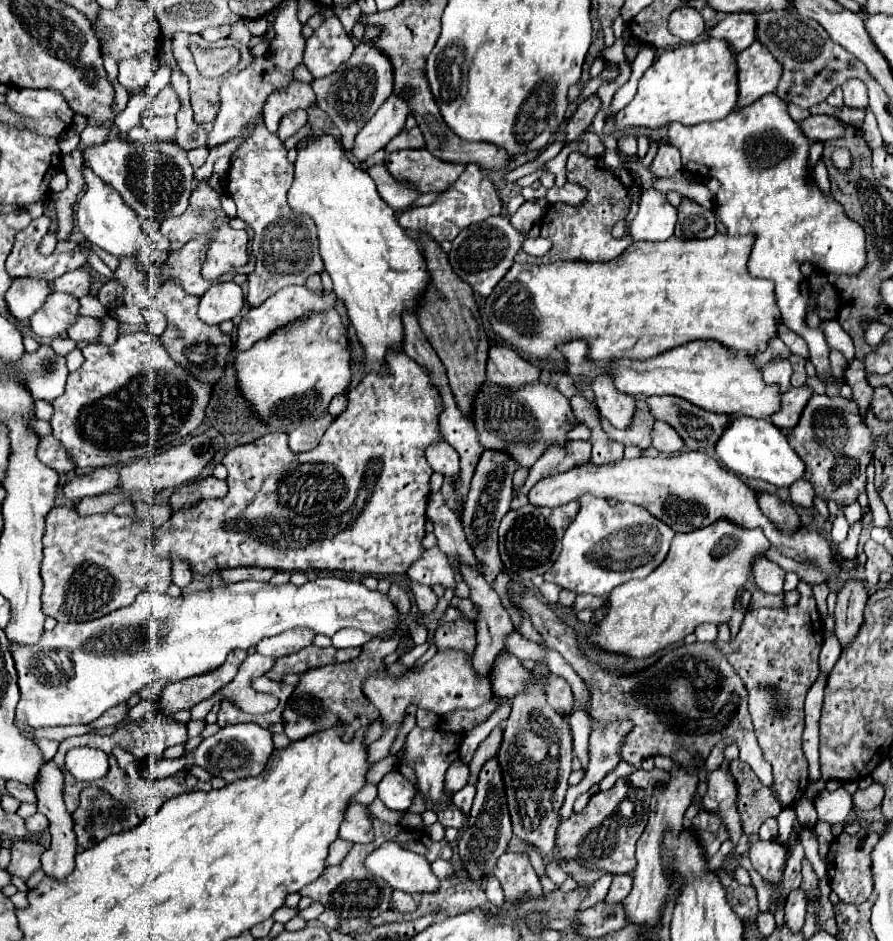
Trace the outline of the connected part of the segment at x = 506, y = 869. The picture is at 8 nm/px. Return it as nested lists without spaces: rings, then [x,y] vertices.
[[[514,852],[504,856],[510,858],[498,860],[494,868],[494,876],[500,880],[504,888],[504,898],[514,900],[514,898],[522,898],[524,894],[542,896],[542,886],[532,868],[530,856],[526,852]]]

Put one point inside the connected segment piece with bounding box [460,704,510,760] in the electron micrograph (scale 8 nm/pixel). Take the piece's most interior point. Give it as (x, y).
(478, 734)

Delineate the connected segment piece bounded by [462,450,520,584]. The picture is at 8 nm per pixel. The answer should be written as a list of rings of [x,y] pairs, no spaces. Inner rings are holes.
[[[486,450],[476,466],[476,472],[474,472],[474,478],[470,484],[470,492],[468,492],[466,504],[464,504],[464,516],[462,516],[464,532],[466,532],[472,548],[476,548],[476,554],[480,556],[480,560],[484,560],[484,568],[488,568],[486,580],[490,584],[502,570],[502,560],[498,556],[498,524],[500,524],[502,516],[510,510],[512,476],[518,468],[520,468],[518,462],[508,452]],[[480,496],[482,496],[482,506],[480,506]]]

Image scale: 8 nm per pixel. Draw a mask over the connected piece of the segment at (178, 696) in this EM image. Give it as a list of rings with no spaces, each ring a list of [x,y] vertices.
[[[246,650],[230,652],[226,662],[220,668],[216,668],[216,672],[206,672],[200,676],[192,676],[188,680],[168,684],[158,698],[160,712],[170,714],[176,710],[188,710],[200,700],[210,698],[212,694],[216,694],[220,688],[224,688],[228,682],[236,678],[238,666],[244,662],[244,658]]]

